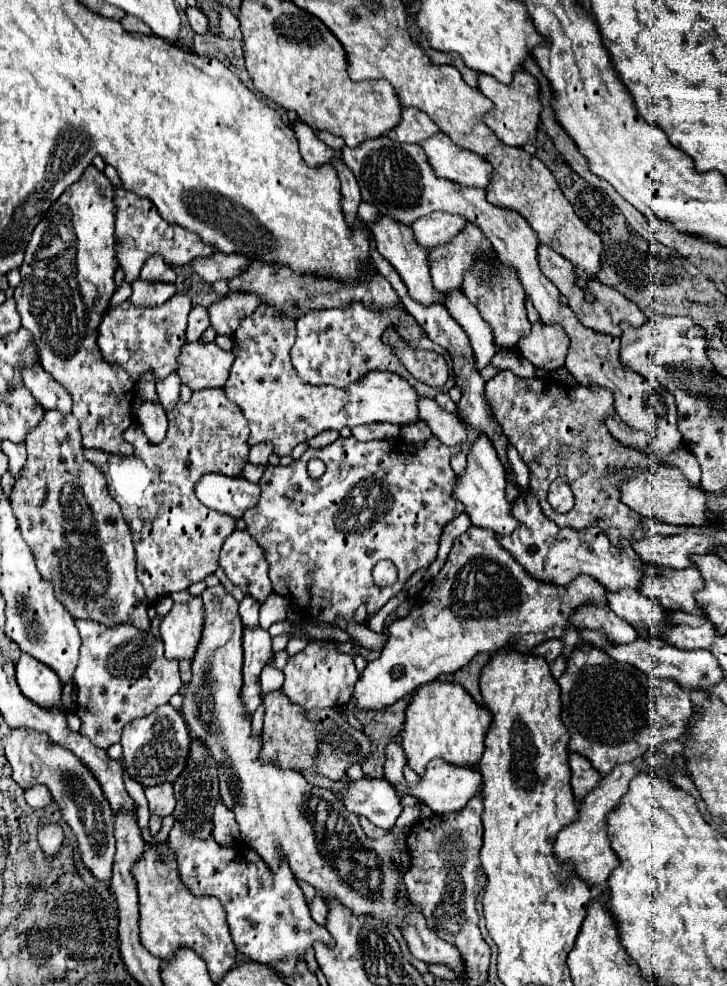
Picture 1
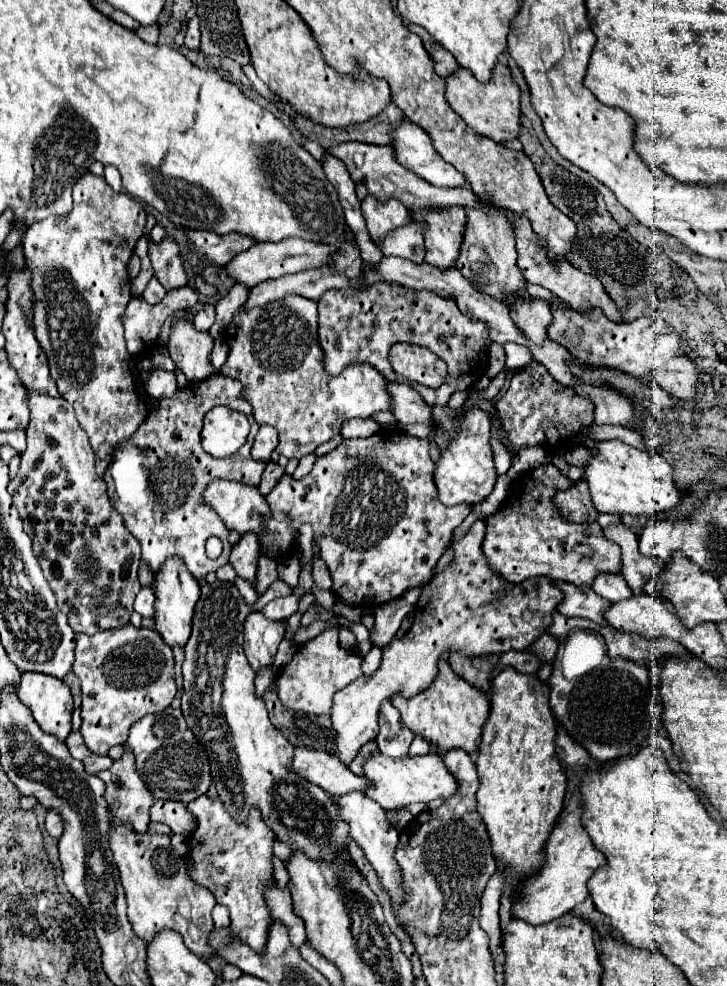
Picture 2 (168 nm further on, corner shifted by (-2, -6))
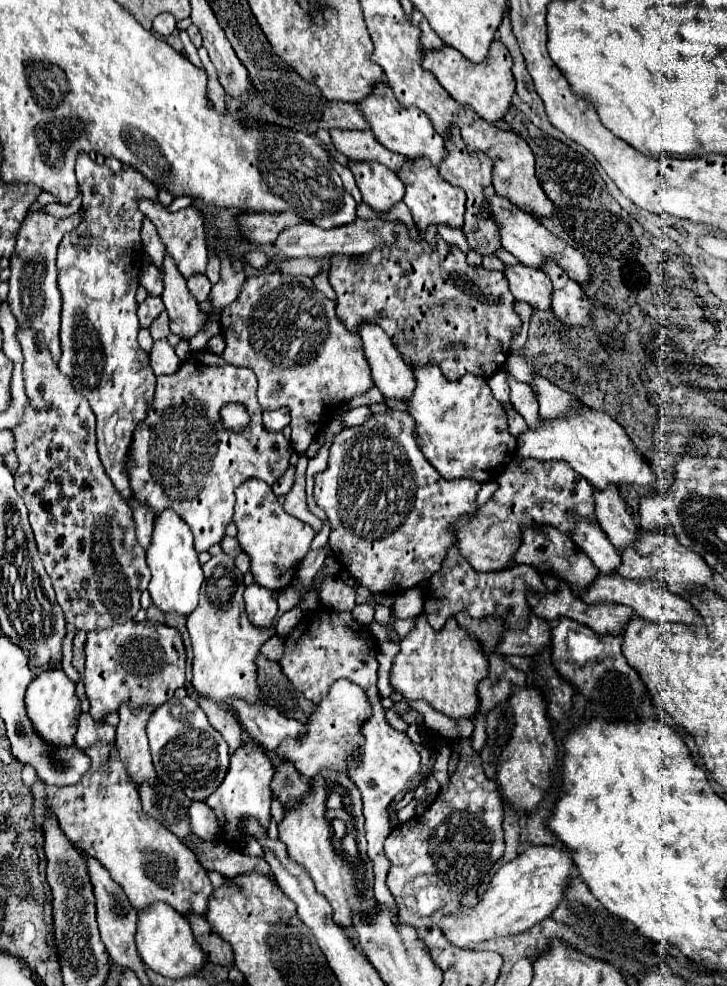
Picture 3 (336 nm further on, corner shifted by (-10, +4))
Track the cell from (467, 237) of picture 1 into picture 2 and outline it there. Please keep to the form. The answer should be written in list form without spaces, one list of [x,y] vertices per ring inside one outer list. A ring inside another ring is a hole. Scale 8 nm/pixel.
[[[450,207],[444,211],[418,211],[412,215],[416,221],[428,223],[426,239],[426,263],[442,271],[456,265],[462,245],[462,233],[466,229],[466,211],[462,207]]]

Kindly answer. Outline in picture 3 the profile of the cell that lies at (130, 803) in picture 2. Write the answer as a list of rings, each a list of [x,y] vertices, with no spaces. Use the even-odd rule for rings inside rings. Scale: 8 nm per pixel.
[[[122,705],[122,709],[118,711],[120,723],[116,727],[116,747],[120,751],[120,757],[126,761],[128,773],[136,785],[140,785],[142,781],[154,785],[156,779],[146,737],[146,721],[150,719],[150,713],[154,709],[156,707],[150,705],[150,709],[142,709],[142,713],[130,713],[130,709]]]

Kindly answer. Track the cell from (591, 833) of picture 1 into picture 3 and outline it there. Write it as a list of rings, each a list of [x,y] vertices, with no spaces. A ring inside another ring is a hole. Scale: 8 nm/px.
[[[528,847],[522,855],[496,871],[488,889],[478,899],[478,905],[462,907],[444,917],[438,925],[446,939],[462,949],[486,939],[528,931],[558,907],[558,901],[562,901],[564,889],[570,883],[572,865],[570,851],[564,847]]]

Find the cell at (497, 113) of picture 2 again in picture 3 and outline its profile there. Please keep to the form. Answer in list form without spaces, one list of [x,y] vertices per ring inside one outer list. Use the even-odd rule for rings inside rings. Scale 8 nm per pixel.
[[[492,41],[490,53],[486,61],[472,63],[462,53],[458,53],[454,47],[440,47],[440,49],[424,49],[422,51],[422,67],[428,73],[434,73],[442,87],[448,89],[452,99],[456,99],[462,105],[472,107],[484,121],[500,121],[504,113],[510,107],[510,99],[514,95],[514,77],[512,77],[512,57],[508,49],[500,41]]]

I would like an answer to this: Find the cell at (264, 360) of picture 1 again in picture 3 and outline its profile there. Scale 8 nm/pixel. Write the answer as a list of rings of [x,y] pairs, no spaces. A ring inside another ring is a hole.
[[[264,273],[248,277],[240,297],[222,309],[222,335],[226,341],[224,359],[232,365],[248,367],[258,377],[258,403],[262,409],[290,407],[292,445],[298,453],[304,453],[310,441],[324,429],[332,415],[348,403],[354,395],[366,393],[374,381],[370,377],[370,365],[362,351],[362,339],[358,333],[350,333],[336,315],[334,301],[324,293],[318,293],[312,279],[292,277],[280,273]]]

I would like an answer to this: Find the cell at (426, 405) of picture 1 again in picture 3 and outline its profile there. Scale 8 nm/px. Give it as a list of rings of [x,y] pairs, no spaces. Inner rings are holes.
[[[372,321],[362,323],[358,327],[358,333],[364,343],[364,355],[372,369],[374,385],[386,397],[394,397],[398,401],[408,399],[414,393],[416,381],[410,367],[394,347],[392,339],[380,325],[374,325]]]

